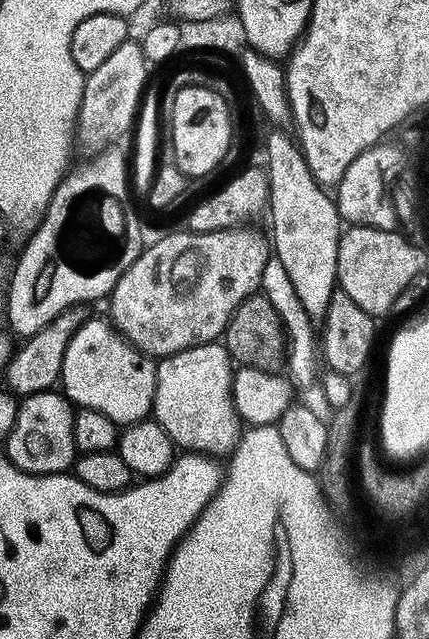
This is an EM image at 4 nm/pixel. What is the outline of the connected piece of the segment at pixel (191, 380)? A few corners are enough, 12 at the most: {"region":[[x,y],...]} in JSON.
{"region":[[223,343],[156,365],[152,416],[177,449],[227,457],[242,435]]}

